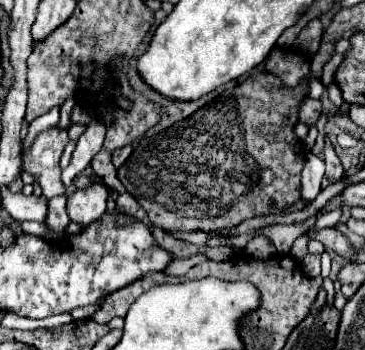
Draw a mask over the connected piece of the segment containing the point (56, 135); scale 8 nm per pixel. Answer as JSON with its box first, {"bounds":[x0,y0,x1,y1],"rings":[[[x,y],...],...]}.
{"bounds":[23,127,67,199],"rings":[[[53,127],[41,133],[29,151],[23,151],[23,169],[41,183],[43,195],[47,199],[65,195],[59,162],[67,139],[67,131],[59,131],[57,127]]]}

